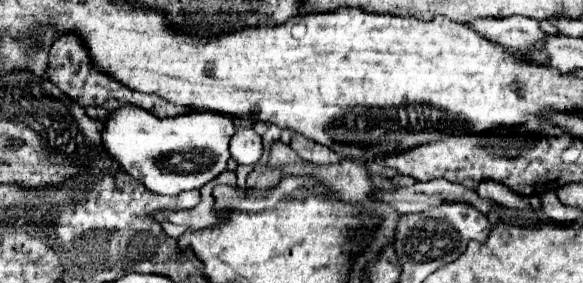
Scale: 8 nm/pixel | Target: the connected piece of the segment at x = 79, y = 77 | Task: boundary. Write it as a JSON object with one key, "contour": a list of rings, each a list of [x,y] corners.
{"contour":[[[62,34],[56,38],[56,42],[50,48],[50,62],[48,62],[48,78],[64,92],[68,94],[76,104],[88,108],[88,106],[98,106],[104,110],[112,110],[112,108],[120,108],[120,104],[136,104],[140,108],[146,110],[148,104],[148,112],[152,112],[158,118],[166,118],[166,116],[180,116],[184,112],[190,112],[188,108],[182,106],[174,106],[170,102],[154,102],[154,96],[148,96],[148,100],[144,98],[144,94],[140,96],[138,92],[130,92],[128,88],[124,88],[120,82],[96,72],[90,64],[90,56],[86,46],[82,44],[80,38],[72,36],[72,34]]]}

